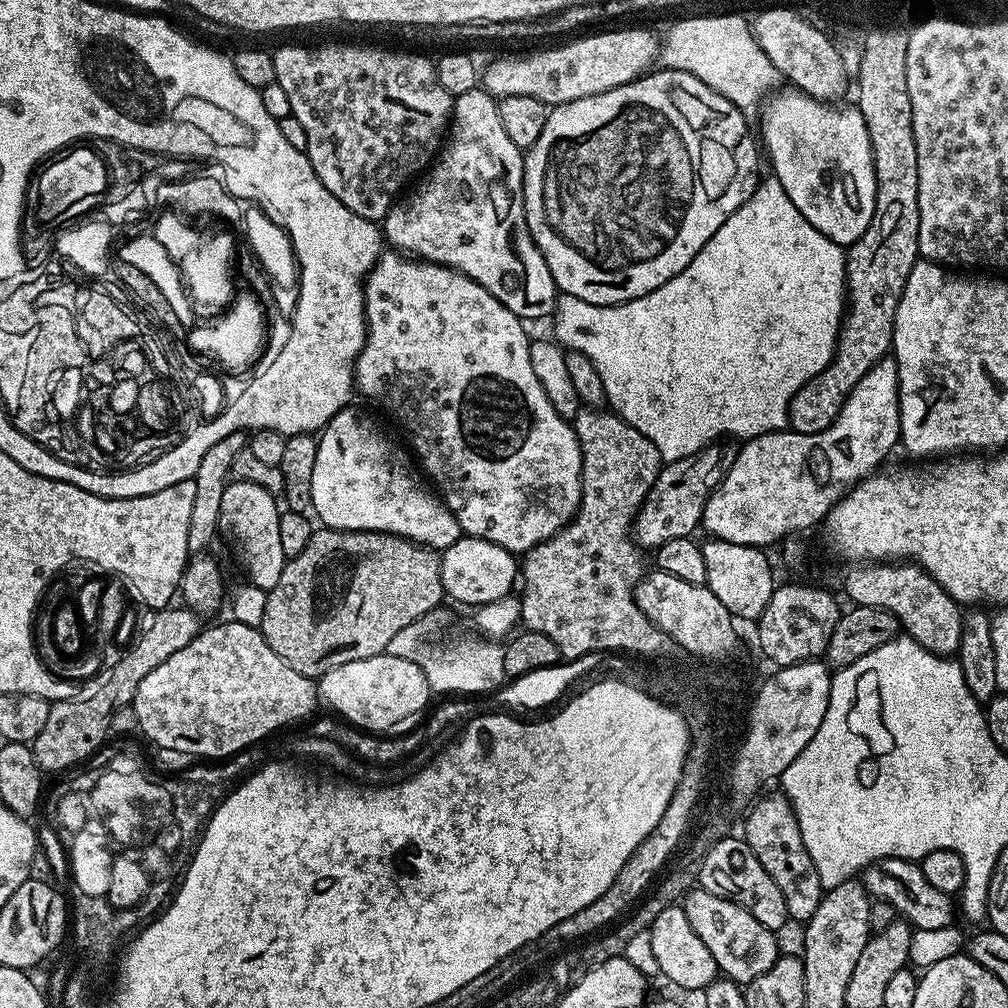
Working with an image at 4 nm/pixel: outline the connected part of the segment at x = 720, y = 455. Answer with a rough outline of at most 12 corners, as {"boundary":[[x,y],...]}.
{"boundary":[[719,443],[661,467],[632,535],[645,550],[701,527]]}

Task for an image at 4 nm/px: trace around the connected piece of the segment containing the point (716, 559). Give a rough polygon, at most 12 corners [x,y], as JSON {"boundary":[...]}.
{"boundary":[[702,544],[707,588],[737,621],[759,621],[778,580],[765,549]]}

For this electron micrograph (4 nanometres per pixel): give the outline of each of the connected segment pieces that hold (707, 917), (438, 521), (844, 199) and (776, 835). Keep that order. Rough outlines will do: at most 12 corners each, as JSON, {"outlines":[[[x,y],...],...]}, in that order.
{"outlines":[[[696,886],[682,907],[727,979],[747,986],[777,937],[742,906]],[[349,406],[319,433],[326,528],[437,550],[462,535],[439,495]],[[795,86],[765,99],[771,175],[851,246],[876,209],[859,107]],[[788,797],[747,809],[742,838],[807,922],[826,890]]]}

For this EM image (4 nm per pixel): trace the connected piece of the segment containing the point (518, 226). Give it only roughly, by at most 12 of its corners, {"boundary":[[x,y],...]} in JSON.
{"boundary":[[497,97],[446,139],[383,239],[466,274],[525,322],[558,289],[526,226]]}

